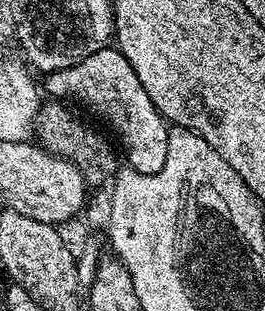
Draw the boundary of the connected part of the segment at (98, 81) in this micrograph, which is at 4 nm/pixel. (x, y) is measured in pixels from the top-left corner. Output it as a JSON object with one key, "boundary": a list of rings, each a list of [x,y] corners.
{"boundary":[[[108,46],[97,50],[71,67],[46,73],[43,80],[41,88],[46,95],[51,95],[48,97],[55,100],[75,98],[106,119],[119,136],[127,156],[126,163],[131,168],[148,176],[164,166],[168,153],[168,125],[153,106],[137,72],[129,65],[129,60],[121,54],[118,47]]]}

